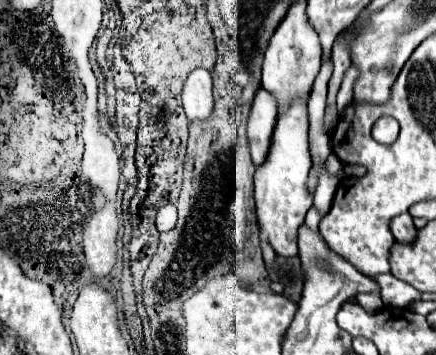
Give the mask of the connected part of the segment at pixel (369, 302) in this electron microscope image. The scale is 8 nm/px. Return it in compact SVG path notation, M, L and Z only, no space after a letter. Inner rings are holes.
M378 290L366 292L366 294L358 294L356 302L360 302L368 312L376 312L376 310L382 308L382 300L380 300L380 292Z

